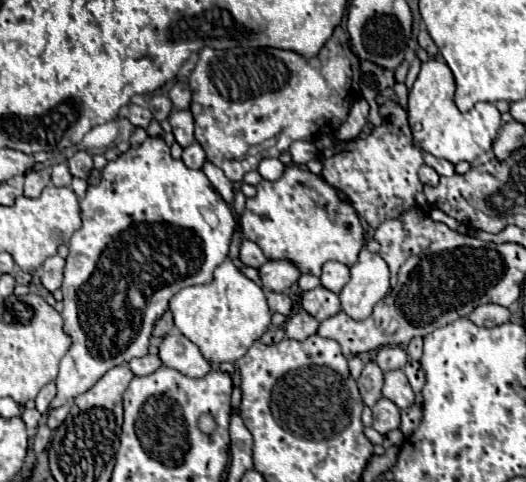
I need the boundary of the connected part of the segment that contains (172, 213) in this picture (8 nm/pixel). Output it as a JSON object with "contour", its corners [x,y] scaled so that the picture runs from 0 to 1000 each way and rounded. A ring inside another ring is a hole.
{"contour":[[[279,286],[264,307],[245,307],[238,320],[230,320],[222,332],[215,336],[203,336],[203,344],[196,349],[192,357],[192,378],[188,386],[181,390],[169,390],[165,394],[165,407],[158,415],[150,415],[150,427],[154,427],[154,456],[158,456],[158,469],[135,490],[135,502],[131,502],[131,531],[127,531],[127,548],[124,548],[124,577],[120,577],[120,664],[124,664],[124,685],[127,693],[135,697],[139,714],[135,722],[127,726],[127,734],[116,743],[116,759],[112,759],[112,780],[105,788],[108,797],[108,817],[97,834],[97,842],[89,846],[89,855],[78,859],[78,871],[74,871],[74,884],[89,876],[89,859],[127,834],[139,834],[150,817],[165,813],[203,768],[211,768],[215,759],[226,759],[226,755],[241,755],[249,751],[249,743],[268,743],[279,734],[279,722],[283,722],[283,701],[287,701],[287,689],[291,689],[291,676],[295,668],[314,651],[317,635],[321,635],[321,622],[333,606],[356,598],[356,593],[371,593],[371,589],[390,589],[390,585],[401,585],[405,581],[405,560],[409,552],[424,548],[424,539],[432,535],[432,523],[435,523],[435,502],[439,502],[439,490],[443,490],[443,477],[447,477],[447,452],[432,427],[432,419],[405,394],[405,386],[397,382],[394,365],[382,357],[382,353],[363,353],[356,349],[344,332],[329,332],[325,328],[325,315],[321,315],[321,303],[314,299],[310,286]]]}

